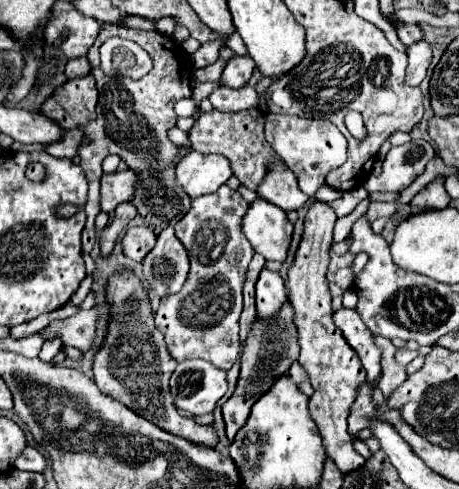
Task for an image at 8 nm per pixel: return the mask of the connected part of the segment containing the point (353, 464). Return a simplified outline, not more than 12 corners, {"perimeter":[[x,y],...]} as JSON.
{"perimeter":[[315,202],[289,270],[309,412],[341,472],[365,466],[347,432],[365,370],[333,324],[335,212]]}

